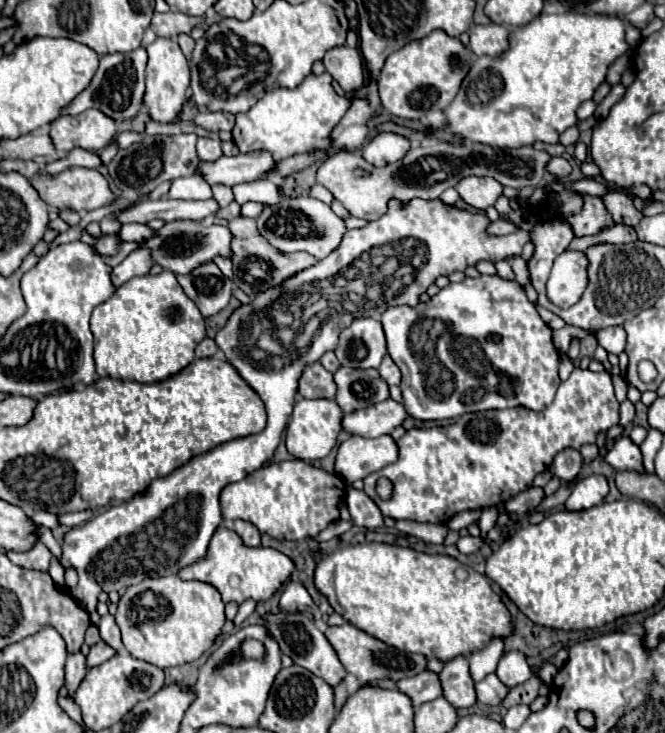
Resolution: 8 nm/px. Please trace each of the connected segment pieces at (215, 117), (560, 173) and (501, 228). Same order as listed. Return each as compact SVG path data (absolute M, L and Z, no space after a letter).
M202 109L196 115L194 123L208 129L208 131L232 131L234 115L226 113L226 111L206 111L206 109Z
M552 157L548 161L548 165L546 165L546 171L552 173L554 177L560 177L562 179L562 177L568 177L570 175L572 167L570 167L570 163L564 157Z
M498 219L498 221L494 221L490 227L488 227L488 233L490 235L508 235L508 233L514 233L518 227L512 223L512 221L508 221L508 219Z

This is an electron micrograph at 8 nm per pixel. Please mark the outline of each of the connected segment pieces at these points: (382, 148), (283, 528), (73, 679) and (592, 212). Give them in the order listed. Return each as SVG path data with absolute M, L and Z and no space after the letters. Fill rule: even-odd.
M380 133L368 145L364 145L360 153L368 163L376 167L384 167L386 163L394 163L402 159L402 155L406 155L408 149L410 149L410 141L406 137L396 133Z
M290 459L266 465L250 473L246 479L226 485L220 493L220 511L224 521L246 519L274 539L298 541L316 537L340 517L338 503L344 499L344 489L346 485L338 475L330 475L310 463Z
M82 653L68 655L64 671L66 671L66 675L64 675L64 685L68 687L68 697L72 697L74 691L76 691L76 687L78 687L78 683L82 681L82 675L86 673L84 655L82 655Z
M584 195L582 211L568 217L566 221L574 227L576 237L598 235L602 229L614 225L614 221L612 221L608 209L604 207L604 203L600 201L600 197L592 197L592 195Z

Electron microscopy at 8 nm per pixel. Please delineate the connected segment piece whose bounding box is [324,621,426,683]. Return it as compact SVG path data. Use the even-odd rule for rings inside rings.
M342 623L338 627L328 627L324 631L326 639L330 641L330 645L334 647L340 663L344 665L344 669L354 675L360 683L368 683L368 681L380 681L380 679L392 679L394 683L398 679L406 679L406 677L414 677L418 673L422 673L426 669L426 659L422 655L414 655L414 653L402 653L378 639L374 639L372 635L366 635L362 629L354 627L352 623Z

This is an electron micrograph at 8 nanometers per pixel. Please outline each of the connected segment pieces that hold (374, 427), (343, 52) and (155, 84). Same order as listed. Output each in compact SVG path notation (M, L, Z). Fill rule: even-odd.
M386 399L386 401L376 403L372 407L356 409L352 413L344 413L340 425L350 435L380 437L380 435L390 433L394 427L402 425L402 421L406 417L408 417L406 409L400 403Z
M348 45L332 47L324 55L322 63L346 93L354 93L358 87L364 85L364 65L358 49L352 49Z
M158 37L152 45L146 47L148 51L148 65L146 65L146 91L144 91L144 111L156 123L172 123L184 103L188 101L188 87L190 87L190 69L188 61L180 49L180 45L172 39Z

